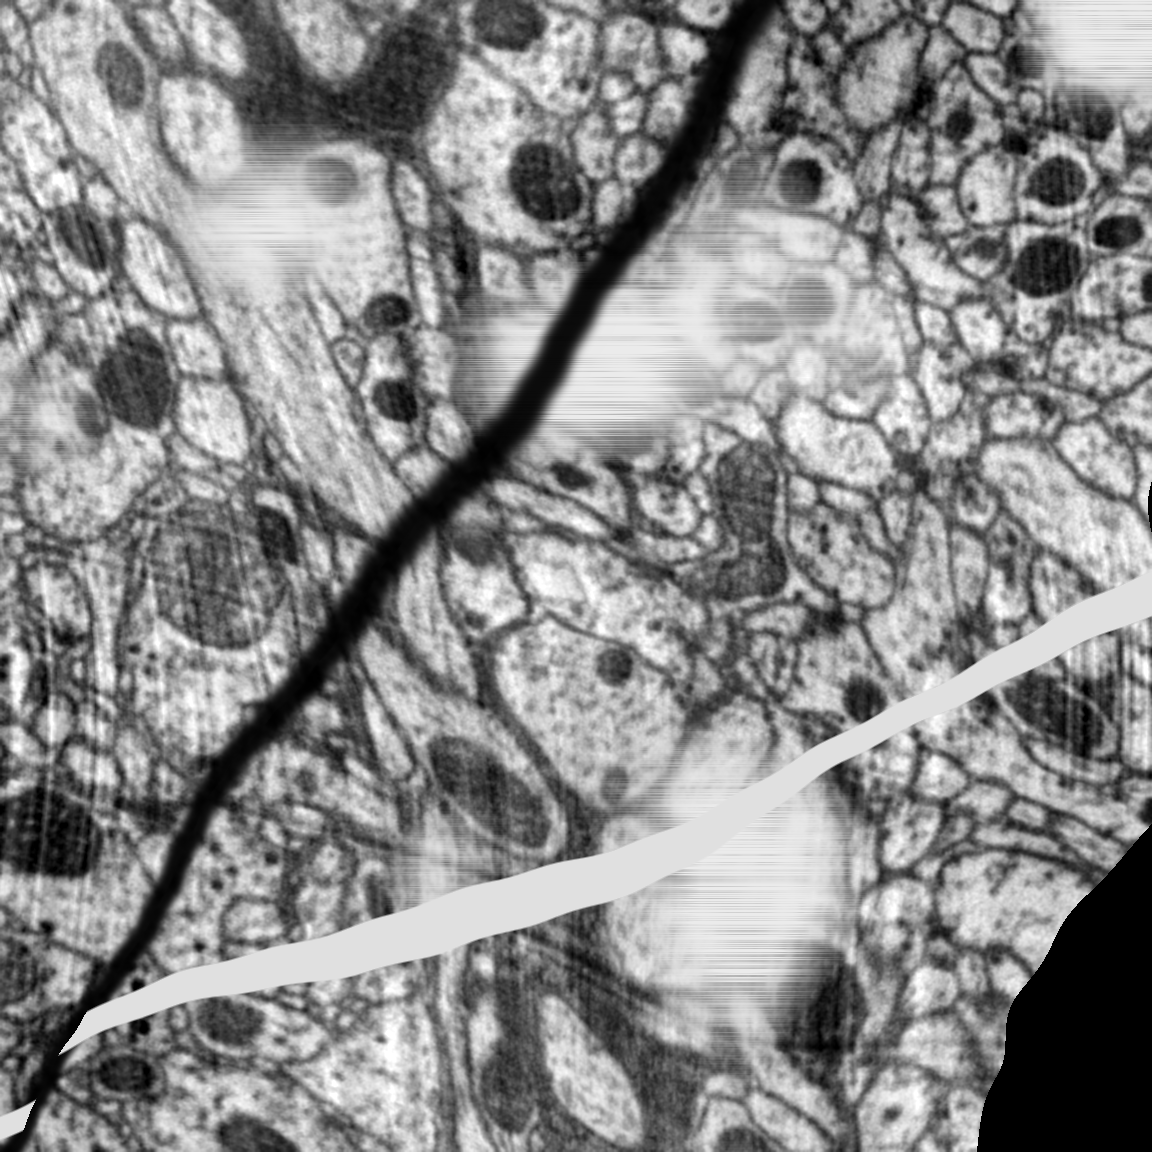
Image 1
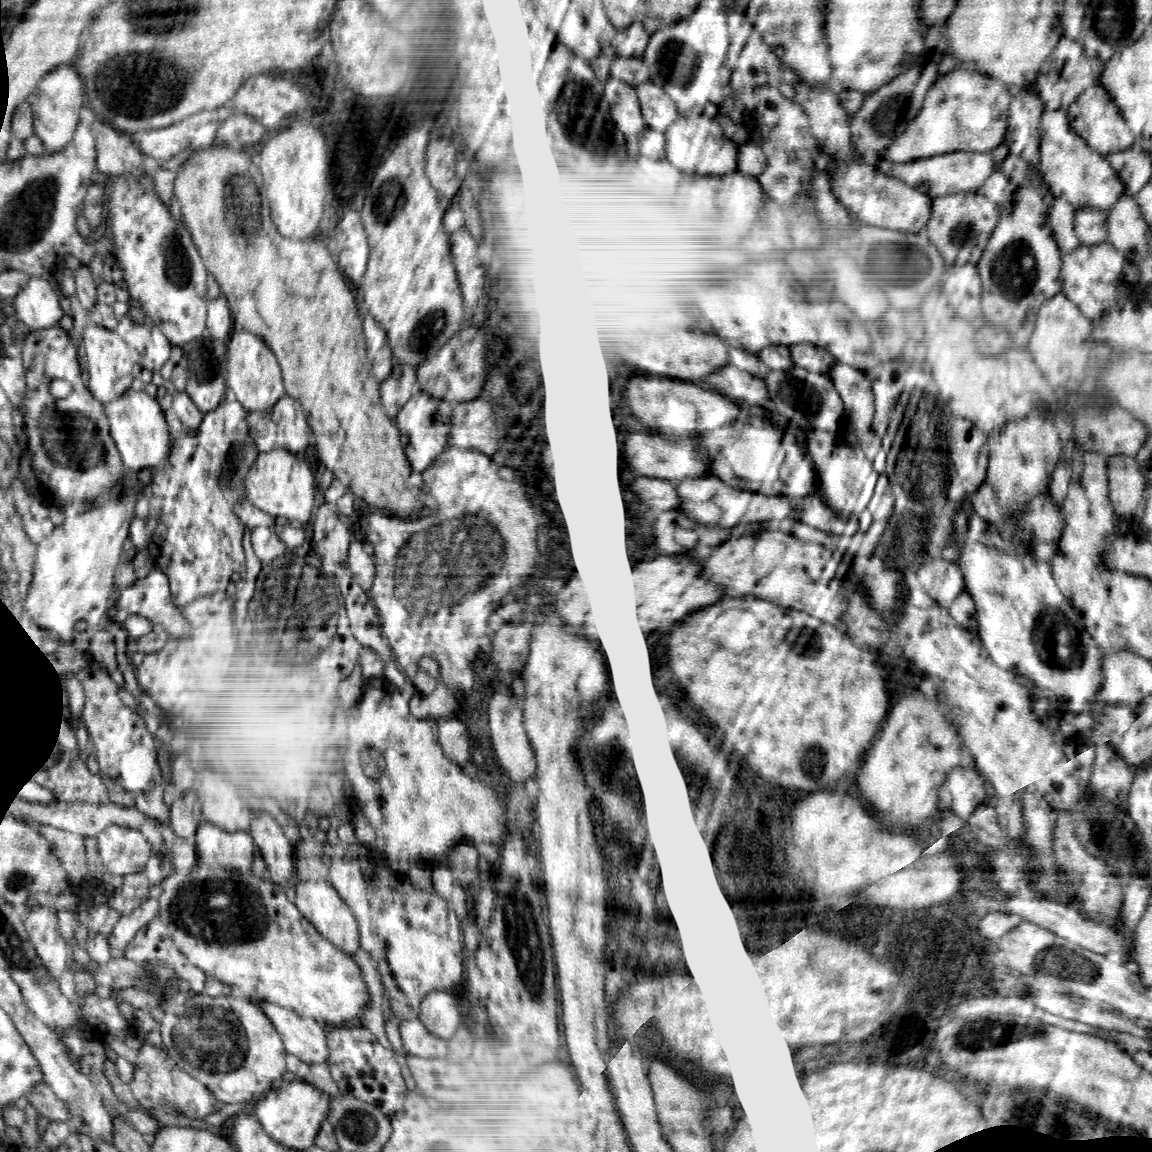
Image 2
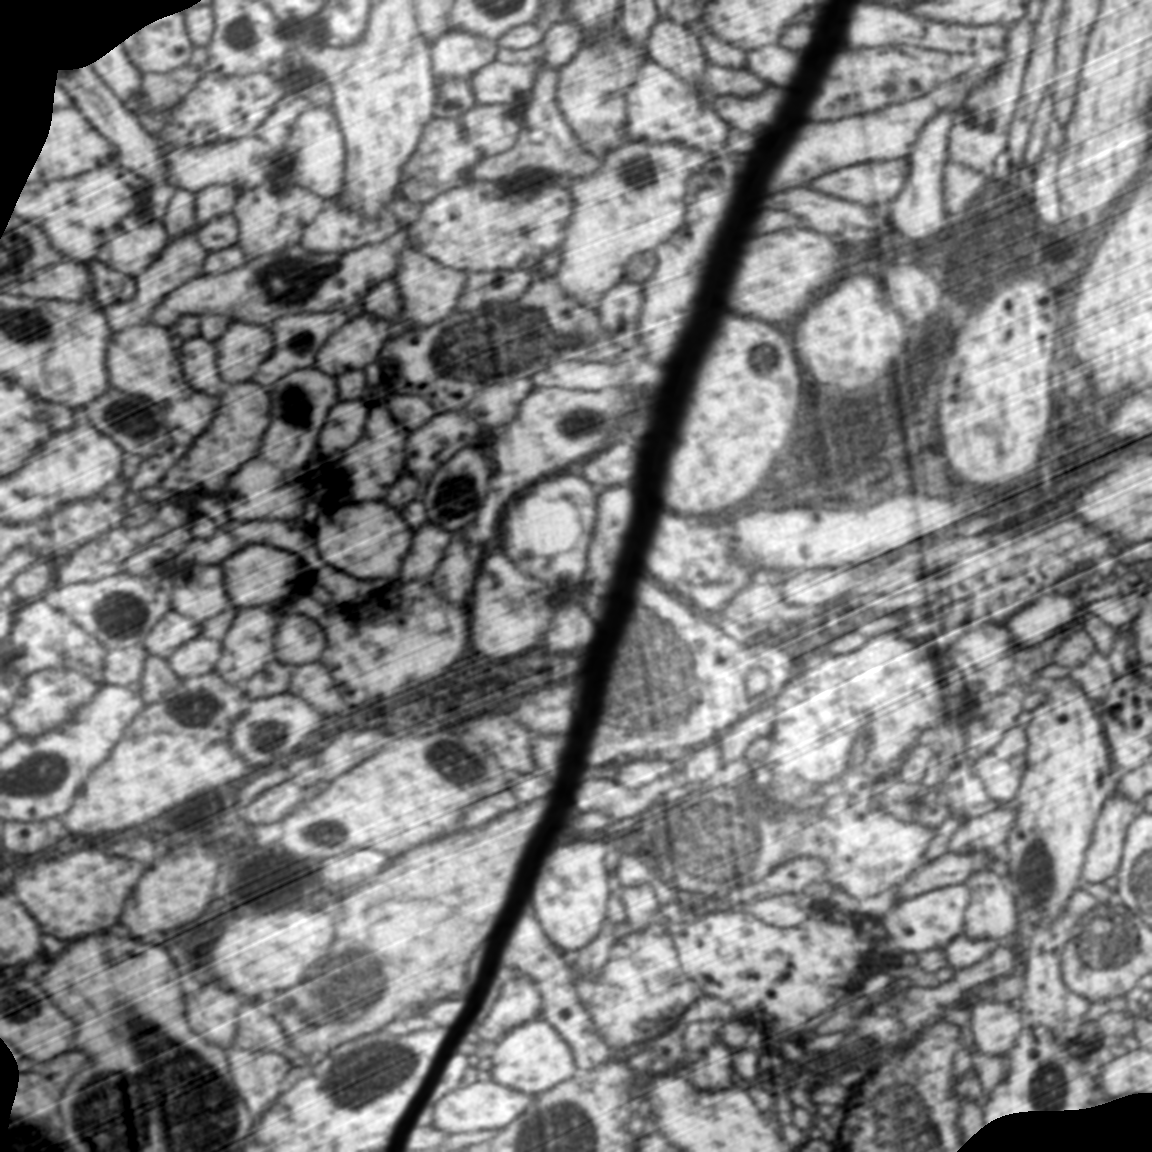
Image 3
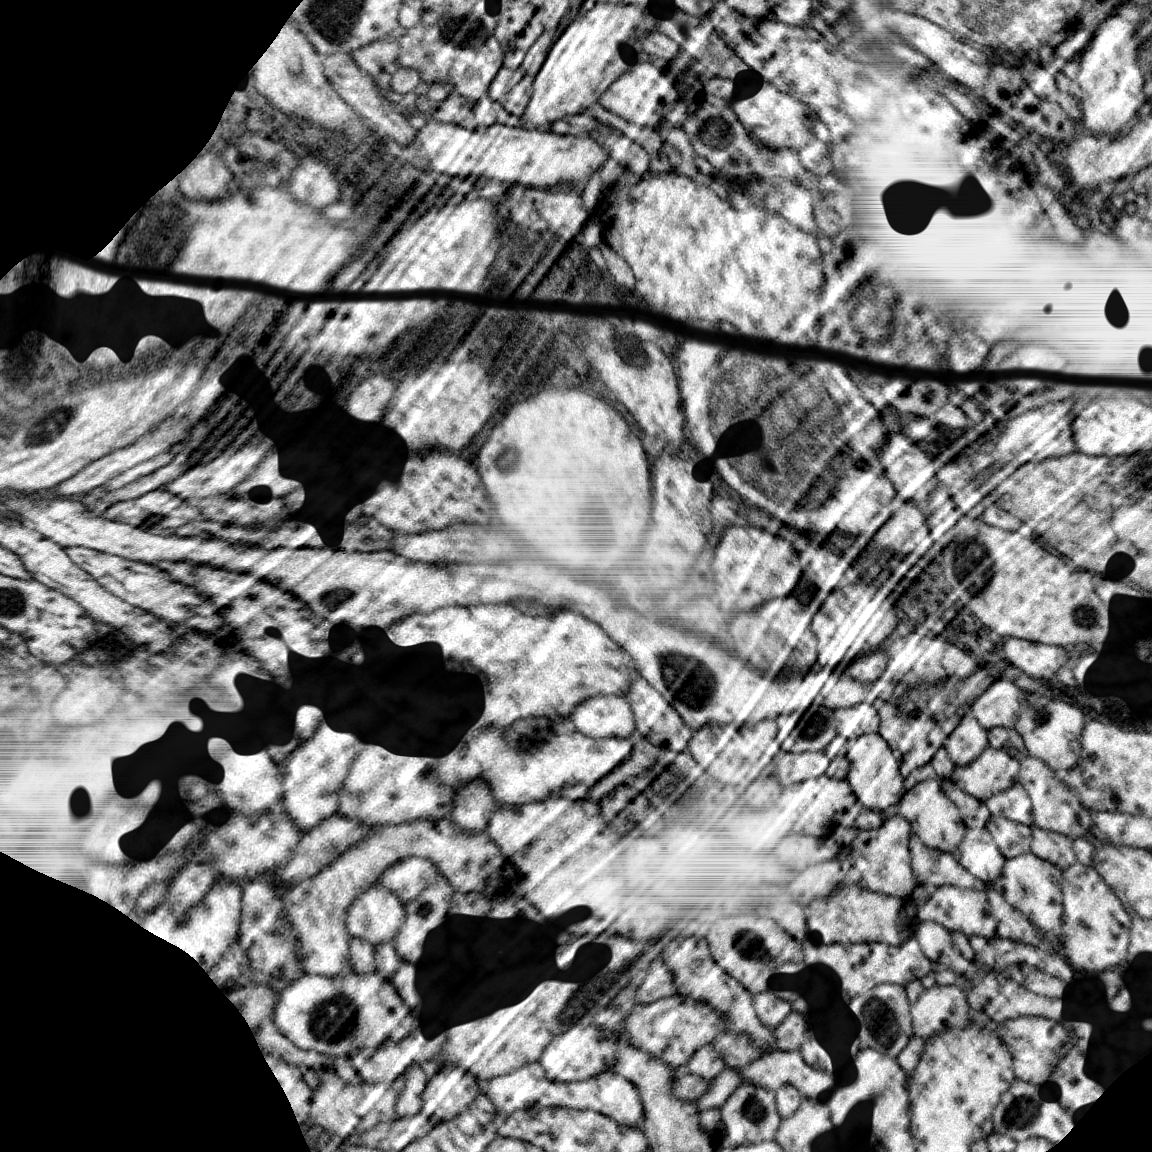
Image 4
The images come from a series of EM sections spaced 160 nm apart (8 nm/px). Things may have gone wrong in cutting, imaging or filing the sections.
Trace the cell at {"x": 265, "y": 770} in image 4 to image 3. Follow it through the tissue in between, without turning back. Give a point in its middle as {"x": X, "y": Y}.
{"x": 753, "y": 4}

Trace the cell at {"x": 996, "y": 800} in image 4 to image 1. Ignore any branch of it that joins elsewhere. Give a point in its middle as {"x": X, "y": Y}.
{"x": 595, "y": 145}

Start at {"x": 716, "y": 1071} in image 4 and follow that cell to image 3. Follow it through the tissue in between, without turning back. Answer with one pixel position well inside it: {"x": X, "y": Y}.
{"x": 220, "y": 233}

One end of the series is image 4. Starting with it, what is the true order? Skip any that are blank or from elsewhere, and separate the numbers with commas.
4, 3, 2, 1

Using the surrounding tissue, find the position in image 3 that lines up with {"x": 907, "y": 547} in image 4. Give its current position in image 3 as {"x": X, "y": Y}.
{"x": 551, "y": 722}

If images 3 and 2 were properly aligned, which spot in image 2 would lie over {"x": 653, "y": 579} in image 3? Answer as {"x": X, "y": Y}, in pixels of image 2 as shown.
{"x": 540, "y": 604}

